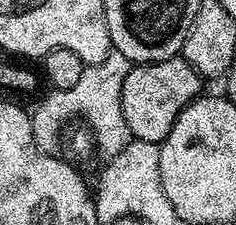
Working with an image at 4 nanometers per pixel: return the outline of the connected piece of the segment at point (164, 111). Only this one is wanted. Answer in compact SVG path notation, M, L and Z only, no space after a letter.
M182 56L132 65L129 76L125 76L125 84L121 84L121 112L125 112L125 124L129 124L132 139L162 144L169 136L177 116L181 116L183 109L200 97L202 90L199 89L202 86L205 86L204 79L200 78L198 72Z

